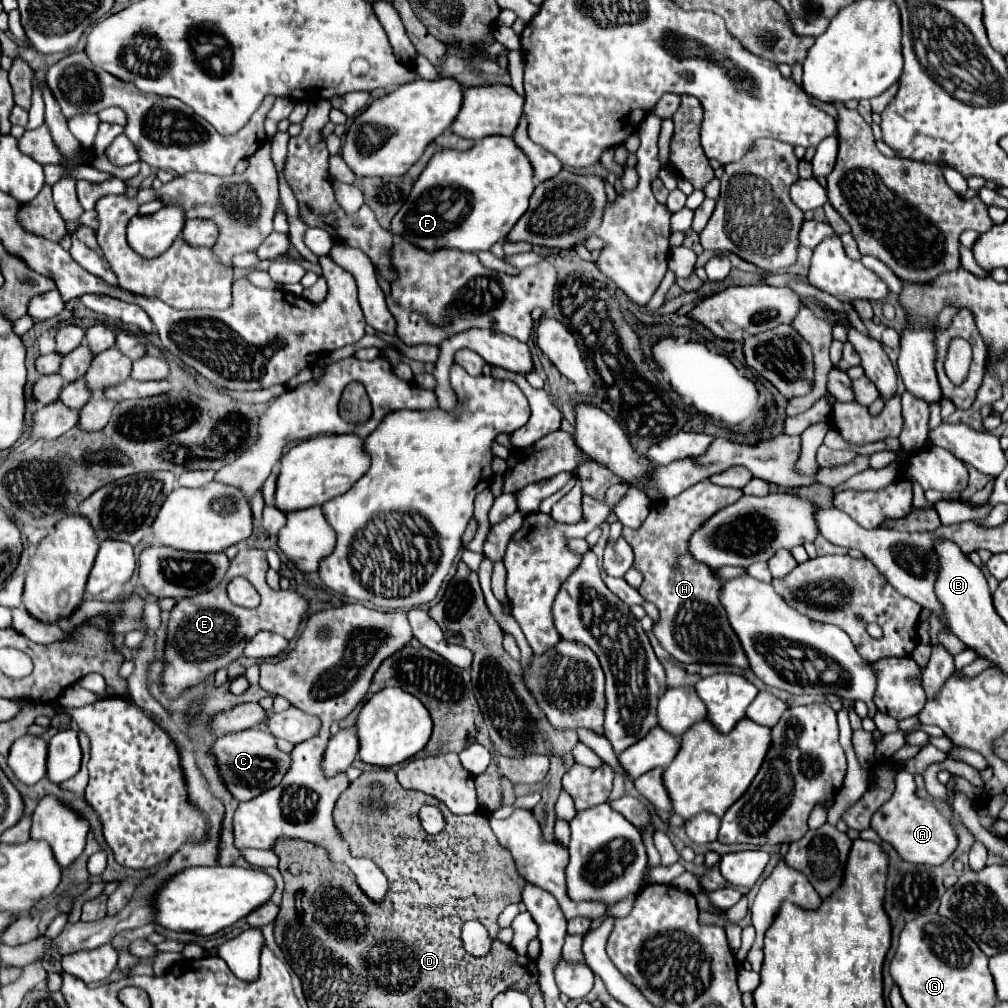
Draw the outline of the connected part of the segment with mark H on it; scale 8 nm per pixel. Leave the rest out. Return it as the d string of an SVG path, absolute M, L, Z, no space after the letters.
M709 480L697 482L679 496L651 502L651 512L641 528L623 530L623 538L631 544L635 554L633 566L645 576L639 592L661 612L661 620L653 626L653 634L659 638L661 646L679 662L729 664L741 670L749 670L745 650L737 634L733 634L725 608L719 600L723 582L717 578L711 566L697 562L689 554L689 536L693 536L693 530L699 530L707 518L711 518L717 510L737 502L741 496L741 488L725 488Z

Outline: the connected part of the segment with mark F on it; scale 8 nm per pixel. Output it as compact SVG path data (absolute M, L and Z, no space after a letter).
M487 136L465 152L439 150L391 220L391 232L423 250L489 250L495 242L503 240L525 214L533 188L535 182L529 158L509 136Z

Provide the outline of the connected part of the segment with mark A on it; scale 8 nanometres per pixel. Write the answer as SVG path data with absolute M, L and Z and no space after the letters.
M899 770L895 772L895 792L893 796L873 814L871 828L881 836L881 840L891 842L903 860L913 864L943 864L957 848L957 836L951 822L937 812L933 802L915 796L913 774Z

